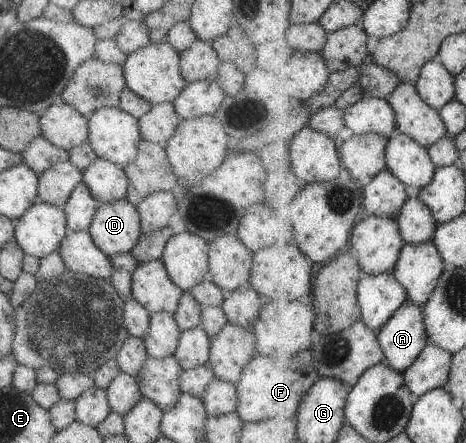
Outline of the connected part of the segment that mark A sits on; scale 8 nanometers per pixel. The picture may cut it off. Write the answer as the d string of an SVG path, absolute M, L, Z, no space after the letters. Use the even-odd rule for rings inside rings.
M406 301L379 330L379 341L392 368L404 372L412 366L430 343L423 306Z

